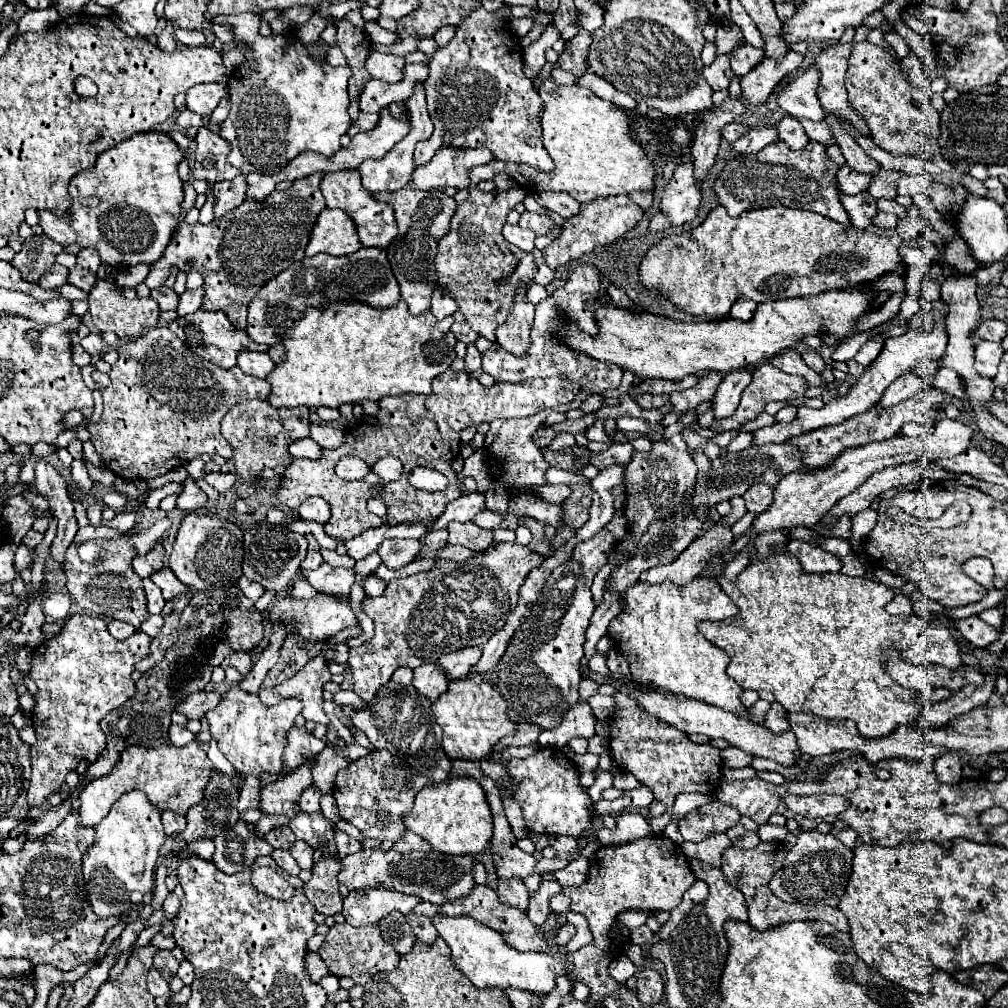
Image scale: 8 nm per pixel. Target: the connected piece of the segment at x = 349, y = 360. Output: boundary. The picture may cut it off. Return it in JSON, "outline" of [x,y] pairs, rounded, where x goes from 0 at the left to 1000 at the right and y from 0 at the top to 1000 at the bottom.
{"outline":[[[402,298],[386,308],[366,308],[356,300],[334,300],[334,304],[324,304],[322,308],[307,306],[303,313],[283,335],[279,341],[283,345],[283,355],[275,359],[273,367],[265,373],[271,383],[265,399],[271,405],[295,405],[305,403],[307,407],[324,403],[336,405],[340,401],[356,401],[360,397],[378,397],[382,393],[396,393],[402,389],[408,391],[426,391],[428,377],[447,363],[451,357],[451,333],[447,331],[449,315],[441,315],[434,319],[430,312],[408,313]]]}

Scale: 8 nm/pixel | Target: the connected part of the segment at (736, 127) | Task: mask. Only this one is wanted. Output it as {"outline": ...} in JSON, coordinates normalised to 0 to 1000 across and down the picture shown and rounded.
{"outline":[[[725,121],[725,123],[717,125],[715,135],[717,135],[719,139],[723,139],[723,141],[729,141],[729,139],[733,139],[737,133],[741,133],[741,129],[743,129],[743,125],[733,123],[733,121]]]}

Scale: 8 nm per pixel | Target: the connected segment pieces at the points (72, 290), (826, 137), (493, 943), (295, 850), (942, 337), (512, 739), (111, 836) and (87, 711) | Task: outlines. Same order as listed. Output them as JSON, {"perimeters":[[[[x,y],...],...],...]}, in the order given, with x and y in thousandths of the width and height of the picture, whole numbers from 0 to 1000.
{"perimeters":[[[[72,282],[63,284],[59,290],[61,290],[61,294],[66,296],[66,298],[86,298],[86,296],[88,296],[88,290],[84,290],[84,288],[80,288],[80,286],[72,284]]],[[[795,119],[797,127],[801,129],[801,135],[805,139],[811,139],[818,145],[826,145],[828,143],[828,137],[826,137],[826,131],[824,127],[820,125],[820,121],[805,121],[805,119]]],[[[434,909],[430,917],[436,923],[436,929],[445,937],[451,958],[477,982],[481,980],[503,982],[503,978],[507,978],[527,986],[545,986],[551,980],[553,968],[563,966],[563,958],[555,948],[535,944],[513,944],[501,937],[495,925],[491,925],[481,917],[471,915],[465,909],[453,911]]],[[[293,833],[291,839],[287,841],[287,845],[289,845],[289,849],[295,853],[295,857],[299,861],[309,861],[311,859],[311,841],[305,835]]],[[[932,319],[932,321],[924,321],[920,323],[918,327],[914,329],[898,329],[890,335],[882,335],[878,341],[876,341],[876,347],[874,351],[870,353],[870,357],[858,365],[858,369],[850,375],[850,379],[844,383],[844,387],[836,393],[830,393],[826,395],[824,399],[820,399],[816,405],[813,407],[807,407],[807,405],[801,405],[801,403],[793,403],[793,411],[787,419],[779,421],[779,419],[771,419],[771,421],[765,421],[761,425],[755,425],[751,429],[747,429],[747,435],[749,435],[749,442],[753,440],[761,440],[761,438],[779,438],[783,433],[791,433],[791,431],[799,431],[799,429],[805,429],[805,427],[811,427],[811,425],[816,425],[816,423],[824,423],[824,421],[836,421],[838,417],[842,417],[844,413],[848,411],[854,411],[862,405],[866,405],[870,401],[870,397],[874,395],[874,391],[878,389],[878,385],[888,379],[896,369],[904,367],[906,363],[910,361],[916,361],[916,359],[926,359],[930,355],[936,353],[938,349],[938,343],[939,343],[939,329],[938,329],[938,319]]],[[[517,718],[517,726],[513,726],[511,730],[505,730],[501,734],[497,734],[489,744],[499,744],[503,740],[525,740],[529,736],[533,736],[537,728],[537,720],[529,720],[529,718]]],[[[132,784],[118,792],[108,804],[106,812],[94,821],[96,831],[82,847],[82,871],[86,891],[96,909],[108,911],[128,905],[128,889],[132,885],[146,887],[152,883],[152,863],[158,841],[162,839],[162,817],[156,802],[144,788]]],[[[70,609],[64,613],[63,623],[53,633],[47,633],[33,645],[33,657],[29,673],[37,679],[35,702],[33,702],[33,720],[37,728],[37,738],[31,740],[31,780],[27,786],[27,796],[31,800],[39,800],[47,794],[49,788],[57,786],[64,776],[68,764],[74,764],[80,752],[94,754],[96,748],[104,742],[104,728],[98,720],[100,712],[108,708],[112,702],[120,700],[134,687],[134,677],[130,675],[132,659],[142,655],[148,649],[150,631],[144,627],[134,627],[124,635],[114,635],[106,627],[106,615],[88,609]]]]}

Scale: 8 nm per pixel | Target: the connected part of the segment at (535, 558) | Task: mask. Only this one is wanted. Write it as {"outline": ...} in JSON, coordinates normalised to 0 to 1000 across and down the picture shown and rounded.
{"outline":[[[491,540],[481,550],[461,558],[432,554],[428,565],[388,575],[382,589],[360,595],[362,609],[372,617],[372,629],[346,647],[350,687],[366,696],[394,663],[416,663],[434,657],[438,649],[461,641],[479,641],[501,619],[503,609],[515,595],[515,581],[541,554],[525,542]]]}

